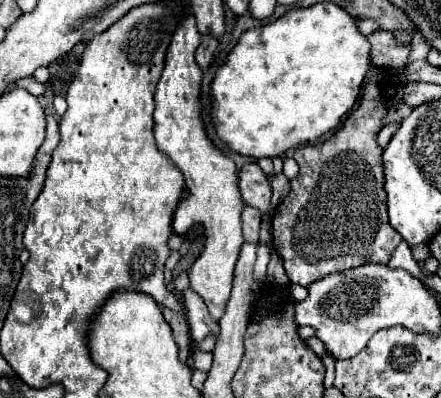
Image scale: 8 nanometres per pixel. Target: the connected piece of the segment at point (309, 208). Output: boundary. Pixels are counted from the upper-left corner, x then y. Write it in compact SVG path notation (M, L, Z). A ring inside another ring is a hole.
M374 72L370 76L370 82L364 86L358 110L346 118L346 126L342 126L330 140L322 144L308 144L294 152L300 172L290 182L292 190L276 206L272 218L272 244L282 256L286 274L292 284L310 286L314 280L324 278L332 272L342 272L362 264L388 264L392 252L402 242L402 236L388 224L380 158L382 148L376 144L376 134L380 132L382 116L386 114L386 108L378 106L382 88L384 86L380 86L380 74Z

